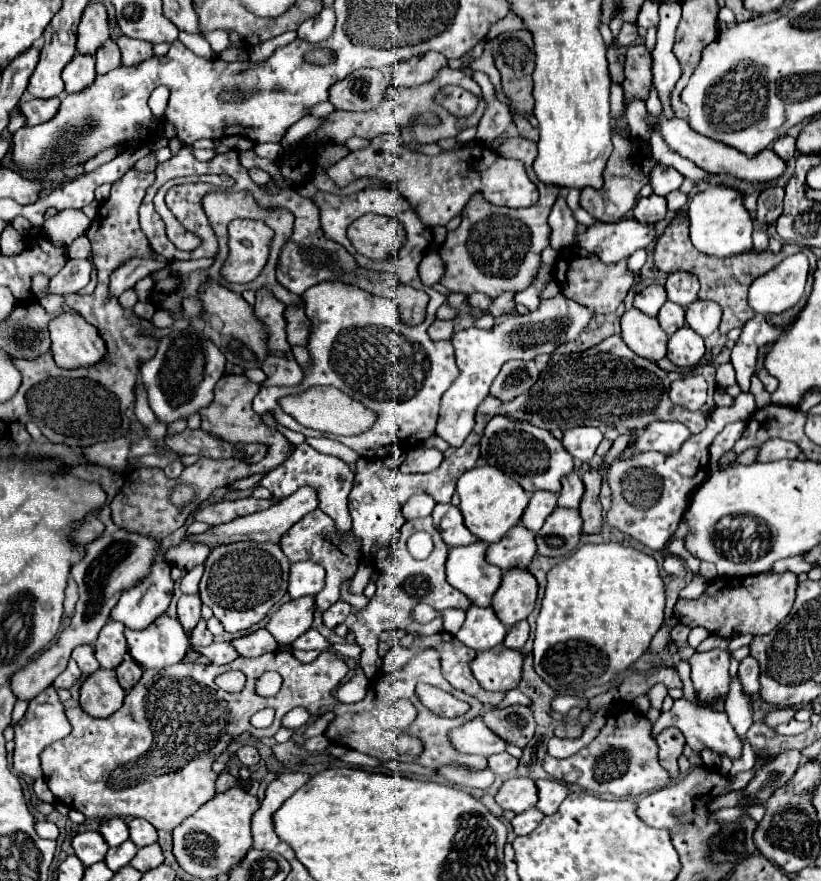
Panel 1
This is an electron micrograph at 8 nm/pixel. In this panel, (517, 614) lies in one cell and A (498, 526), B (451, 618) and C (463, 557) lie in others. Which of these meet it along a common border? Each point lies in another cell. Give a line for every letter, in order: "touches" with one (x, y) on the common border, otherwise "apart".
A: apart
B: apart
C: touches (496, 589)

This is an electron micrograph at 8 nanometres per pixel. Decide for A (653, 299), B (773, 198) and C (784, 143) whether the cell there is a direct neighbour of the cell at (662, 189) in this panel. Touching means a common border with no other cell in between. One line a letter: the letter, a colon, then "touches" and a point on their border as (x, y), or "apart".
A: apart
B: apart
C: apart

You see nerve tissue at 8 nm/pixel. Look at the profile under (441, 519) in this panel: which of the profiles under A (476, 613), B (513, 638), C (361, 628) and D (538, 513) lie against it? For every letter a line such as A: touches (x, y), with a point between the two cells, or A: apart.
A: apart
B: apart
C: touches (438, 531)
D: apart

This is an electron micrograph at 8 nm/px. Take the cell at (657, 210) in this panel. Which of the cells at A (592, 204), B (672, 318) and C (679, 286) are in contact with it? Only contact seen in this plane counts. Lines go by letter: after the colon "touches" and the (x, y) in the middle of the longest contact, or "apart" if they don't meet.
A: touches (635, 204)
B: apart
C: apart

